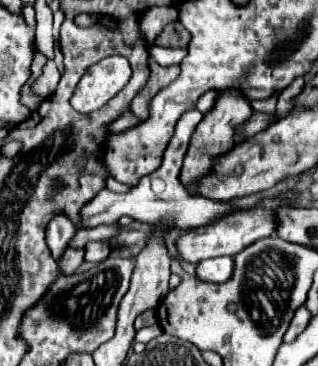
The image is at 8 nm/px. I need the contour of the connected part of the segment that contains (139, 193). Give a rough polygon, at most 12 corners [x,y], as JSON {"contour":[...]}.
{"contour":[[186,112],[162,166],[124,194],[100,190],[82,228],[130,216],[170,228],[208,226],[242,210],[190,196],[182,158],[202,114]]}

